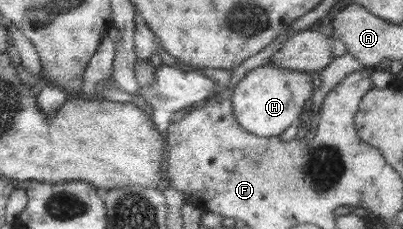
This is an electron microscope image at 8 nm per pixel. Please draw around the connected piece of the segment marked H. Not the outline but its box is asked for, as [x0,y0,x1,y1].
[230,62,313,135]

